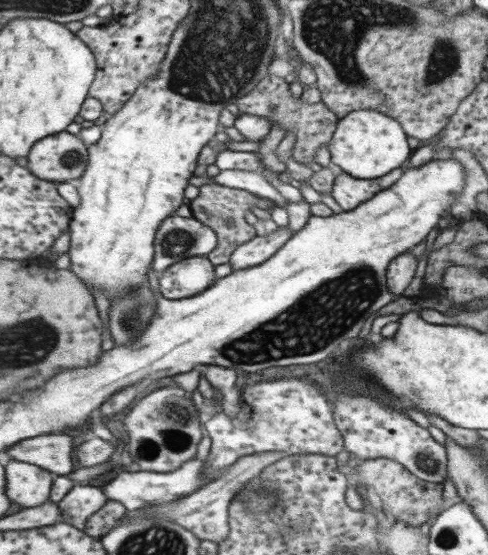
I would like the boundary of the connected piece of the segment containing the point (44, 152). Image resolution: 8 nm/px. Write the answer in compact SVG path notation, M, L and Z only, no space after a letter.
M69 131L38 141L27 156L27 168L41 179L66 182L80 178L90 162L90 146Z

